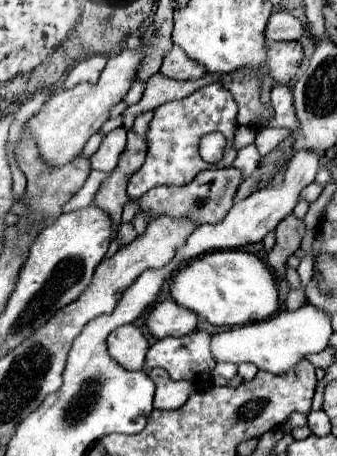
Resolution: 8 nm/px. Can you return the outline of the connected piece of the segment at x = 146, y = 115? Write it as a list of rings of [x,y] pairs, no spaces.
[[[149,110],[149,112],[143,112],[143,114],[139,114],[139,116],[135,118],[133,130],[137,130],[137,134],[145,138],[145,132],[147,132],[147,124],[151,122],[151,118],[153,118],[153,112],[151,112],[151,110]]]

